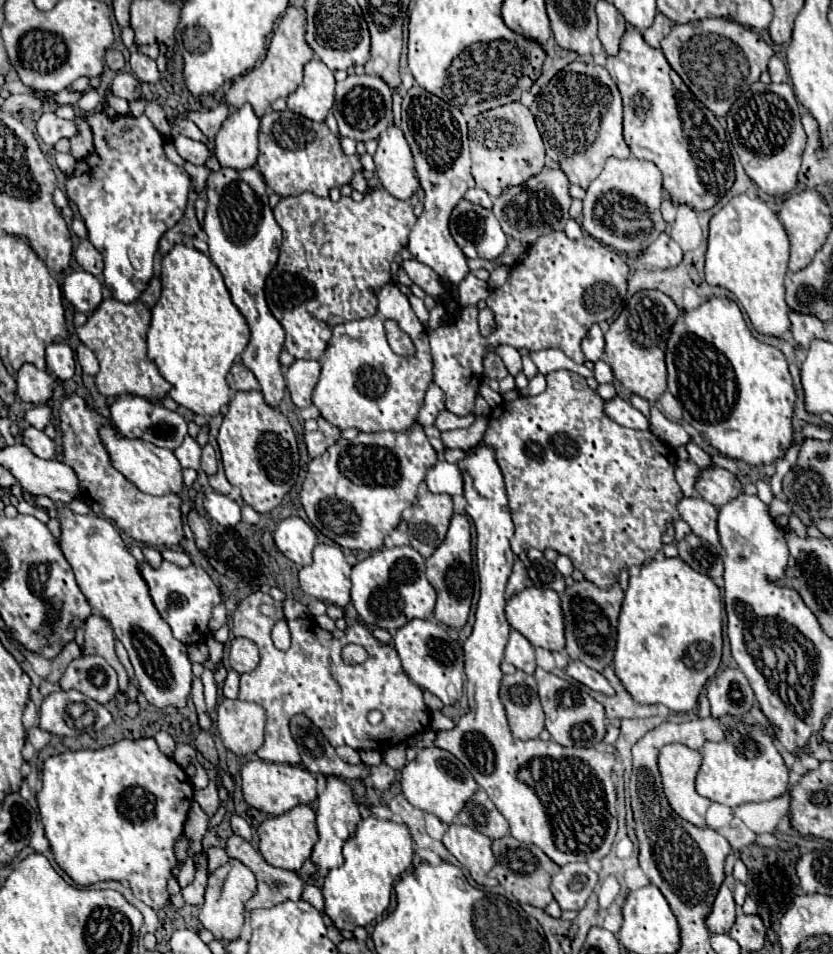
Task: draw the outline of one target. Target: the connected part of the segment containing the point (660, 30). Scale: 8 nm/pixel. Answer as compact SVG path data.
M657 14L655 22L643 32L643 38L651 48L659 48L659 42L671 32L671 28L673 28L673 22L667 16Z

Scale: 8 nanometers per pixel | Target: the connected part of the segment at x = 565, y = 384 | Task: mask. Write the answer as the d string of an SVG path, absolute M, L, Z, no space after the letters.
M571 370L549 372L549 386L537 396L519 396L491 410L483 444L495 448L497 464L503 472L515 536L511 548L515 554L529 548L553 548L567 556L583 576L599 588L611 588L621 570L641 566L651 560L661 544L667 522L679 518L675 504L683 498L675 482L677 456L649 430L633 430L613 424L601 412L603 398L595 394L583 376Z

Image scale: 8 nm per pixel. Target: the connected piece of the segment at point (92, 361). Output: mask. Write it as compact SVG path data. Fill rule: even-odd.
M83 344L77 348L77 360L79 360L81 368L83 368L83 374L95 376L99 372L99 364L97 364L95 354L87 346L83 346Z

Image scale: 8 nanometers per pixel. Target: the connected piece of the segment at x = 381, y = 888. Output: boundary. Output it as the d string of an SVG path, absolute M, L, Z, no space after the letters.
M369 816L345 842L343 856L345 864L329 870L329 874L325 876L323 898L325 910L335 922L335 926L353 932L357 926L367 926L389 908L395 880L413 866L413 838L407 824Z

